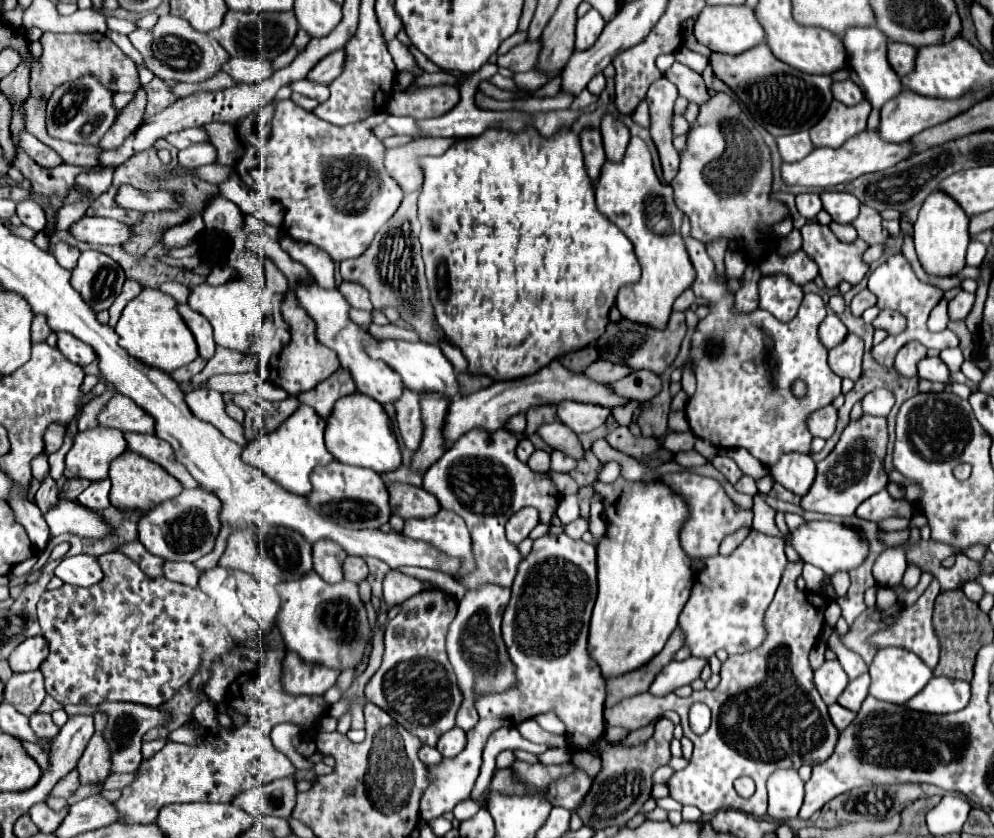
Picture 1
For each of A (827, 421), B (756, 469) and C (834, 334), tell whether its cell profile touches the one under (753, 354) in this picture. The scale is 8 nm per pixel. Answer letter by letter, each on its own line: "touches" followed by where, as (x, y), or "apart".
A: touches (809, 414)
B: touches (750, 454)
C: touches (819, 335)

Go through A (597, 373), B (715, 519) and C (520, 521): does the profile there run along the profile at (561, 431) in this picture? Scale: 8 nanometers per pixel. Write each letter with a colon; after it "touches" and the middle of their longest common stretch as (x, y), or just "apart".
A: apart
B: apart
C: apart

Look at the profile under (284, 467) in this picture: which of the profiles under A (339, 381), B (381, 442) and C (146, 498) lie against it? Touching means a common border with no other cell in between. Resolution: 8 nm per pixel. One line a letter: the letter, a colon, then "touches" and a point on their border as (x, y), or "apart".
A: touches (314, 410)
B: touches (325, 443)
C: apart

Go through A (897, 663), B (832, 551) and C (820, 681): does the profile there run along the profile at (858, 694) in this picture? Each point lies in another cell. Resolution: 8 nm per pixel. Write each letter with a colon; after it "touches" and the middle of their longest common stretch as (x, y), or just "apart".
A: touches (870, 682)
B: apart
C: touches (842, 691)

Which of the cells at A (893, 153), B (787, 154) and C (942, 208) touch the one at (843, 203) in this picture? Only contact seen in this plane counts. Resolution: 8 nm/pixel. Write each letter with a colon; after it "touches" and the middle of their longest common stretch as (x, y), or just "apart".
A: touches (830, 188)
B: apart
C: apart

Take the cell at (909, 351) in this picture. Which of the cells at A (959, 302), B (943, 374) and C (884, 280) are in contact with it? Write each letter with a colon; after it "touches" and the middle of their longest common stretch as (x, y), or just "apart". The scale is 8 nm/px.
A: apart
B: touches (917, 365)
C: touches (906, 344)

